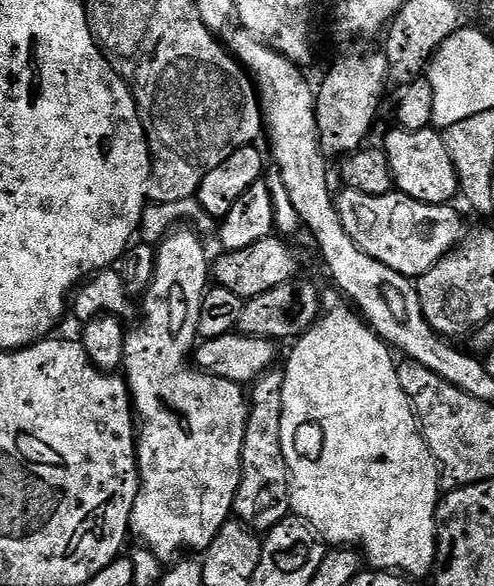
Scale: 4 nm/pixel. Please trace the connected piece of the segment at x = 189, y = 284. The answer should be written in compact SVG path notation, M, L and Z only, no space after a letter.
M171 231L159 241L155 249L155 274L149 283L146 293L142 294L143 322L140 325L130 326L127 329L125 339L125 355L121 366L122 376L127 382L127 389L131 393L131 404L137 418L137 456L139 458L139 494L137 503L131 512L130 532L140 537L142 544L157 555L157 559L167 563L178 558L182 549L199 549L206 551L213 543L213 539L221 531L223 524L232 516L235 508L235 496L239 490L239 484L243 478L243 440L245 439L245 427L247 426L247 411L249 408L249 397L244 386L236 385L229 379L214 377L211 373L204 373L189 364L189 358L197 344L199 337L199 320L201 319L201 303L203 294L209 288L209 257L203 250L200 234L195 231L189 233L177 233Z

